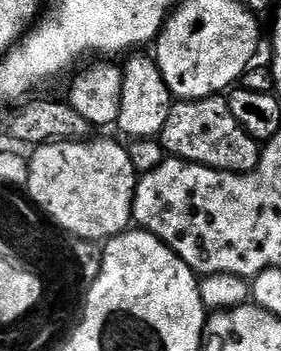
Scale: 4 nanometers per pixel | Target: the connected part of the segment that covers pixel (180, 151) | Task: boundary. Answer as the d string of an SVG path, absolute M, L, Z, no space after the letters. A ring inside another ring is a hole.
M221 95L198 101L178 100L167 115L167 123L163 123L159 140L169 157L228 173L249 173L259 163L262 151L259 142L235 123L228 100Z

